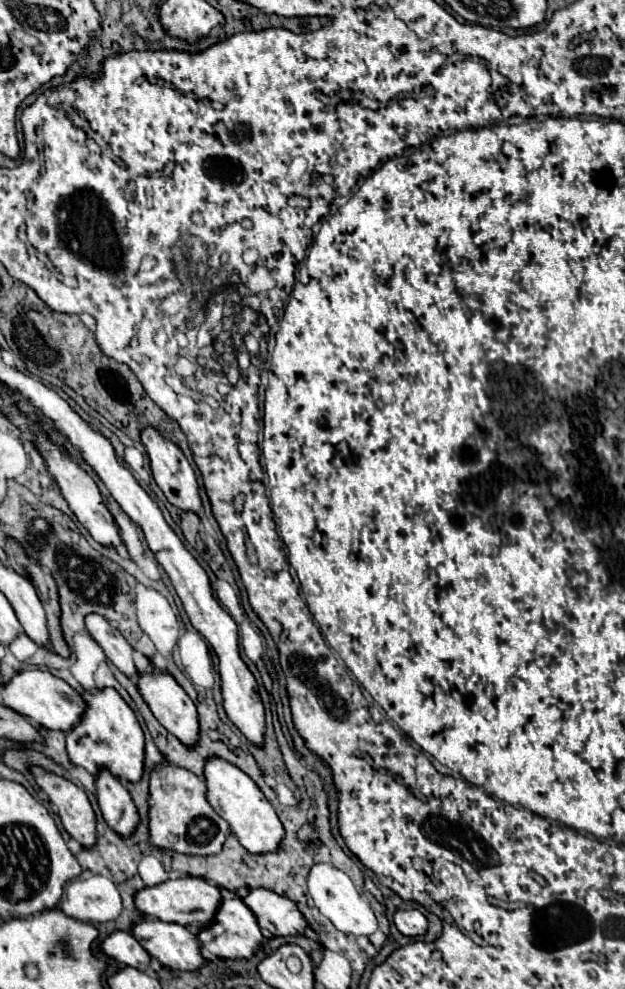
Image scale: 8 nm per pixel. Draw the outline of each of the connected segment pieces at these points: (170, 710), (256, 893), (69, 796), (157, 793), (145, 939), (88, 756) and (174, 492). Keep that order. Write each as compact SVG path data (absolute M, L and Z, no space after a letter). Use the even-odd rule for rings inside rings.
M156 671L156 675L140 675L138 679L138 689L146 703L150 705L154 717L174 735L178 737L184 745L196 745L196 737L200 737L200 723L198 723L198 713L196 705L192 699L186 695L186 691L168 675L162 671Z
M252 889L248 891L244 901L254 911L260 927L276 937L304 935L304 931L308 929L306 917L288 897L282 897L268 889Z
M38 767L32 769L32 775L58 807L58 815L68 835L74 837L84 849L96 845L96 815L84 789Z
M162 763L150 775L150 841L162 849L174 849L190 855L220 853L226 837L230 835L228 823L208 805L204 797L206 783L194 773Z
M144 917L142 923L134 925L132 933L164 967L176 971L198 971L206 963L196 931L184 925Z
M102 689L92 695L84 691L86 711L82 721L66 735L68 759L74 767L86 769L92 777L98 777L100 771L110 771L116 779L140 781L144 773L144 733L134 715L134 711L124 703L124 699L114 689Z
M144 429L142 431L142 441L146 445L146 451L150 455L150 467L152 467L152 473L154 473L154 479L158 483L158 487L164 491L166 499L182 509L182 511L192 511L192 513L198 513L200 507L202 507L202 501L200 501L200 491L198 491L198 481L196 481L196 475L194 475L194 469L192 465L188 463L188 459L184 457L184 453L180 451L178 445L174 445L172 441L164 439L156 429Z

